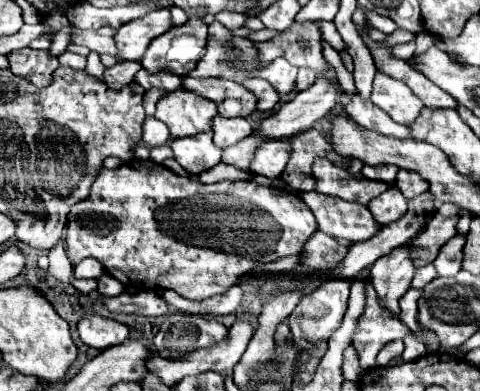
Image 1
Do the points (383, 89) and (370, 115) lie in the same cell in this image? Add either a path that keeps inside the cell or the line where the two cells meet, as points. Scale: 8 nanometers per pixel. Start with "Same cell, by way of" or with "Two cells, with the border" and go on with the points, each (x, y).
Two cells, with the border (370, 101), (372, 101), (376, 106), (378, 106), (379, 109), (382, 109), (386, 114), (388, 114), (388, 116), (392, 118), (394, 122), (410, 127)

